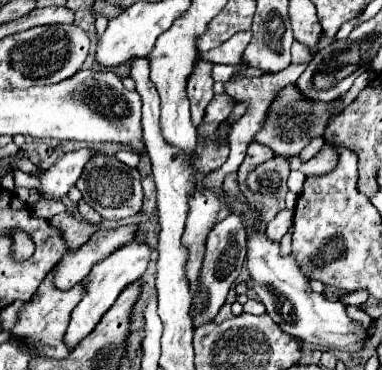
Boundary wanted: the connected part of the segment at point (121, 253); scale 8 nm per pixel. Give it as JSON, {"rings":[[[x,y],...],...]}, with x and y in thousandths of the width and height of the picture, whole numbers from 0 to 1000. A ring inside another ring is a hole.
{"rings":[[[348,654],[348,665],[322,665],[317,676],[301,676],[285,697],[275,697],[275,708],[259,708],[254,719],[243,719],[233,746],[217,757],[223,795],[186,843],[186,870],[181,870],[181,886],[170,903],[175,941],[196,941],[228,903],[238,903],[243,886],[254,881],[254,870],[264,865],[264,854],[296,827],[306,800],[322,789],[322,778],[374,746],[374,735],[385,730],[385,714],[390,714],[390,686],[395,686],[390,670],[380,670],[369,654]]]}

